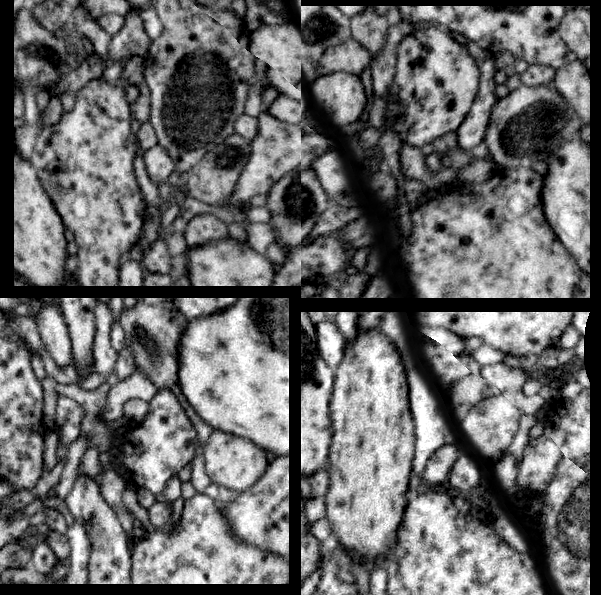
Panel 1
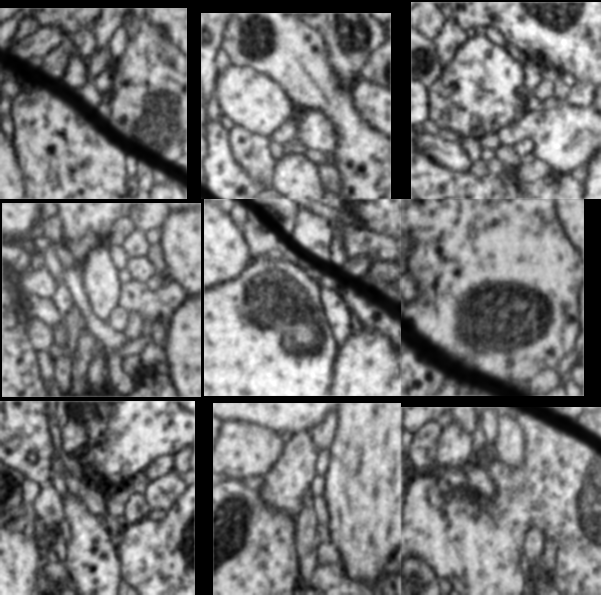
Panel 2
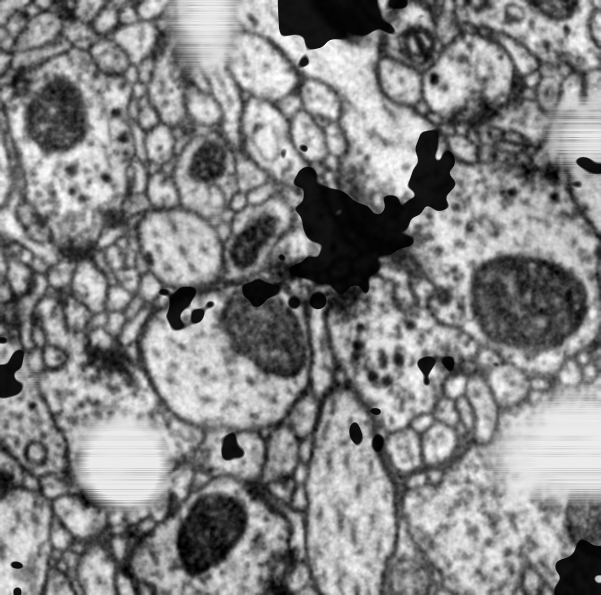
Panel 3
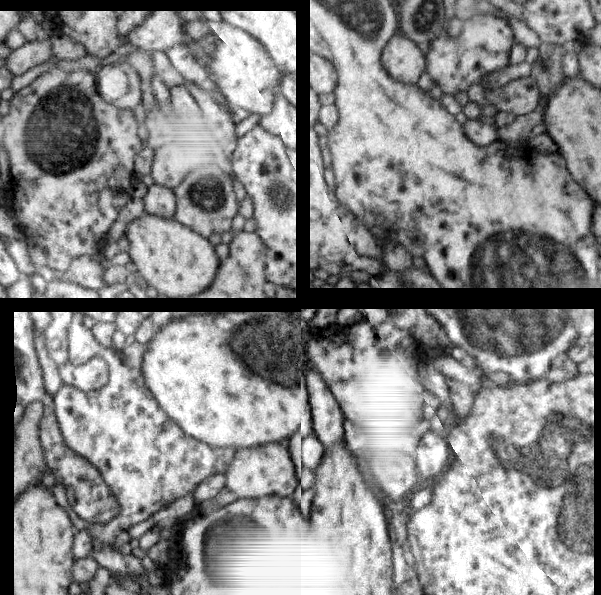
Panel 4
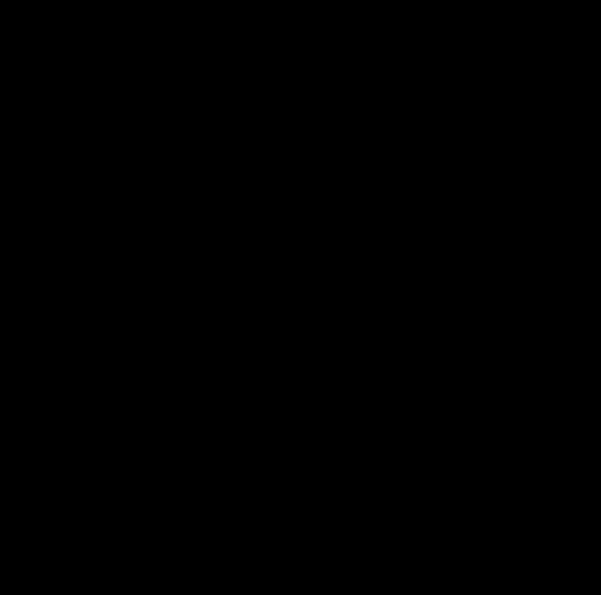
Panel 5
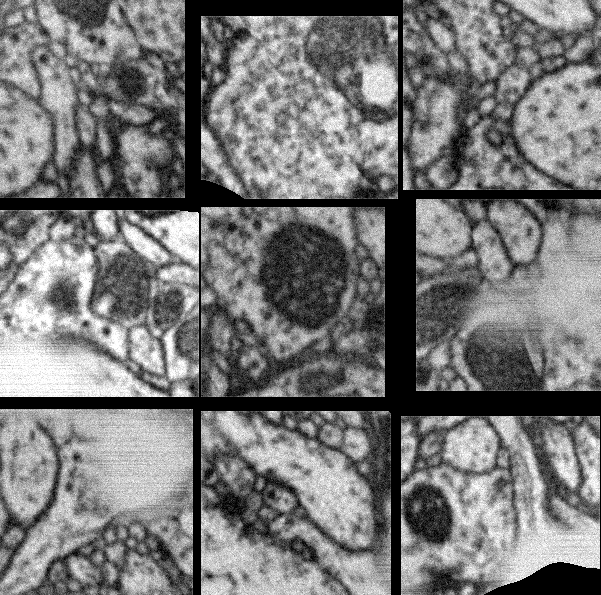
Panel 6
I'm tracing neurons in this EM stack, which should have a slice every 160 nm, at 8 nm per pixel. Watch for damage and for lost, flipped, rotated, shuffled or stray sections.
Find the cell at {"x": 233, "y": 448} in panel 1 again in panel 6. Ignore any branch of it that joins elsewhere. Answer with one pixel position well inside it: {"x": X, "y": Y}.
{"x": 471, "y": 446}

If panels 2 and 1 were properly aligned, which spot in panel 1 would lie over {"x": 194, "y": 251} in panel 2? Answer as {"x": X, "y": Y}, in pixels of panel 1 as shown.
{"x": 210, "y": 266}

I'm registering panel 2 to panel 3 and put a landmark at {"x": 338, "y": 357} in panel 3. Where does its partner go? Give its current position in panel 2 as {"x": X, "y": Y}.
{"x": 356, "y": 333}

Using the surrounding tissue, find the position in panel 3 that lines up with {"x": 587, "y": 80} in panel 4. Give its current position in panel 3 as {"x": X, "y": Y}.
{"x": 585, "y": 101}

